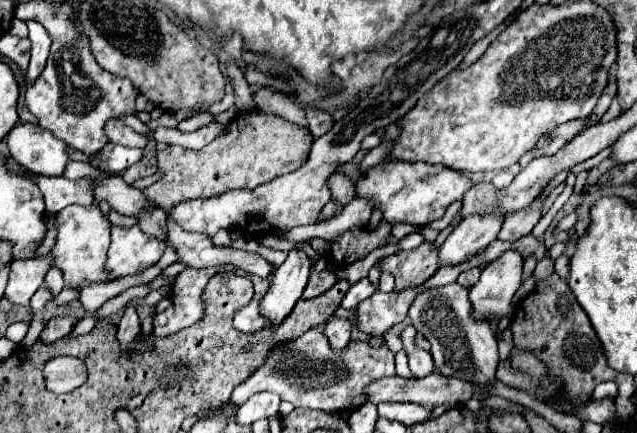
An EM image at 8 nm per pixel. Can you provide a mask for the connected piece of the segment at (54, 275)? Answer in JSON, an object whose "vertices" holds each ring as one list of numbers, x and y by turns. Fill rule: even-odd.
{"vertices":[[51,268,51,270,45,274,43,284,47,284,47,286,49,286,49,290,57,296,57,294,61,292,61,288,63,288,63,278,61,278,61,272,59,272,57,268]]}

